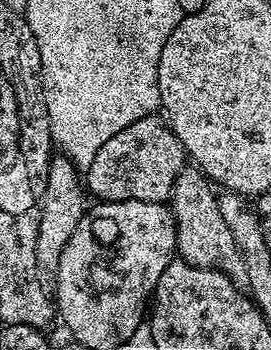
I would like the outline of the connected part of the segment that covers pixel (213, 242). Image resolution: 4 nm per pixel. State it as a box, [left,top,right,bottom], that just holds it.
[169,168,244,280]

